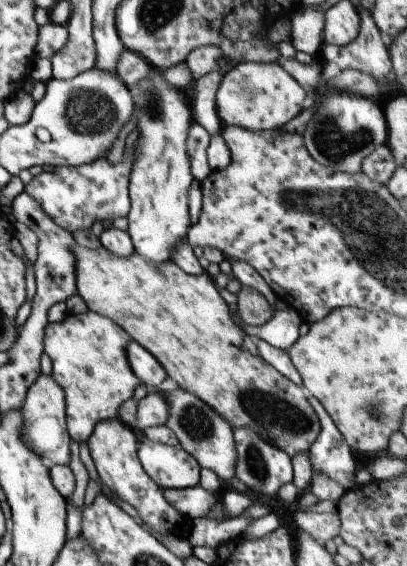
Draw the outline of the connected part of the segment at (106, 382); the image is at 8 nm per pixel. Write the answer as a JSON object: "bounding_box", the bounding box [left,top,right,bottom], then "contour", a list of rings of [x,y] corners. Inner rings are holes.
{"bounding_box":[44,310,141,444],"contour":[[[89,310],[83,314],[73,314],[69,312],[61,322],[47,323],[44,330],[44,352],[47,353],[52,360],[51,375],[53,375],[53,378],[59,383],[59,386],[63,387],[66,396],[66,427],[70,438],[75,440],[77,444],[83,444],[83,442],[86,443],[88,441],[88,438],[92,435],[92,430],[96,422],[117,417],[120,404],[123,404],[123,401],[131,398],[133,392],[135,392],[135,388],[141,384],[137,375],[131,370],[128,356],[126,355],[126,346],[131,339],[132,338],[123,330],[122,326],[115,324],[110,318],[98,315]]]}

